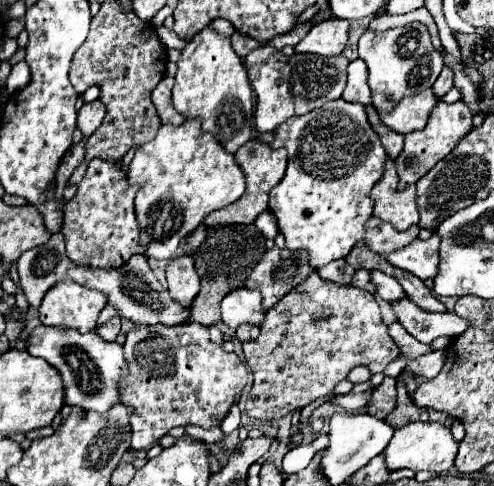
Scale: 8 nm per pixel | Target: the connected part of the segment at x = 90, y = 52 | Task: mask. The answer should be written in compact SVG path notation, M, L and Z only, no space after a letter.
M120 1L102 3L98 15L90 21L88 39L74 53L70 83L78 94L81 94L81 85L96 85L100 89L100 101L106 107L106 117L102 125L86 139L86 155L72 173L72 183L78 185L82 181L88 161L94 157L120 161L132 147L140 147L154 139L162 121L150 101L150 93L166 75L166 63L166 47L162 45L152 23L140 21L136 13L124 9Z

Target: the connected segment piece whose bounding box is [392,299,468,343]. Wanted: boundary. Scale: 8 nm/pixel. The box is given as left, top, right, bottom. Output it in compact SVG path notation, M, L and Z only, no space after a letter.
M410 299L396 301L396 305L392 307L402 327L422 343L432 343L436 337L442 337L442 335L454 337L464 333L464 329L468 329L468 321L456 317L456 313L450 313L450 311L426 313L418 309Z

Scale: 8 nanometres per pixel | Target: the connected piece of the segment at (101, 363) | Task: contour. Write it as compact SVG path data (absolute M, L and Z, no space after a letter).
M38 325L26 339L26 351L32 357L46 359L52 367L60 371L68 405L84 409L84 405L114 405L120 401L118 381L128 373L122 345L106 343L96 331L82 335L76 333L76 329L54 329Z

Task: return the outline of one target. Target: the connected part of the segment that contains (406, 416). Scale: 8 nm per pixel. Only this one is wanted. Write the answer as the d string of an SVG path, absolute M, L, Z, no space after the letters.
M398 377L398 405L396 405L396 409L388 415L386 421L388 421L388 425L392 425L394 429L404 427L404 425L408 425L408 423L412 423L412 421L424 421L424 423L428 421L428 411L426 411L426 409L420 409L420 407L416 407L416 405L412 403L412 399L410 399L406 387L404 387L402 377Z

